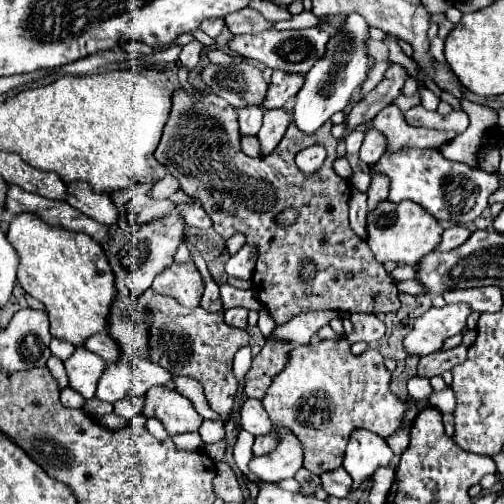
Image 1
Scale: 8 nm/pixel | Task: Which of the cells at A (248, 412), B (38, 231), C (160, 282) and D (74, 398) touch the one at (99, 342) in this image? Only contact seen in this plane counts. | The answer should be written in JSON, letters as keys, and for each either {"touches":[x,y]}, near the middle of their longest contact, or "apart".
{"A":"apart","B":{"touches":[93,334]},"C":"apart","D":"apart"}

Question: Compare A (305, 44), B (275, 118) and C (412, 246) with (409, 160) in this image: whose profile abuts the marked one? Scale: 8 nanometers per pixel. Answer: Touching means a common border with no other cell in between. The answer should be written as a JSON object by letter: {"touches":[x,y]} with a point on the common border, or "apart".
{"A":"apart","B":"apart","C":{"touches":[417,204]}}

